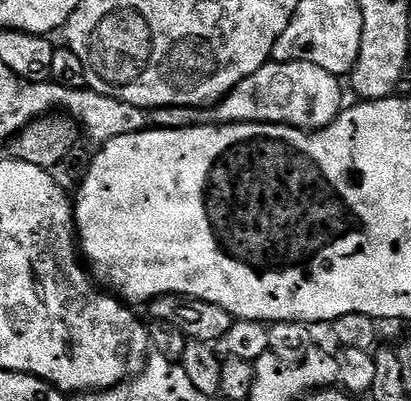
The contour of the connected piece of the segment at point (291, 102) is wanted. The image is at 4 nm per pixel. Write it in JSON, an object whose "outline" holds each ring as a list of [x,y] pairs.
{"outline":[[[269,62],[250,74],[238,86],[234,86],[213,108],[187,108],[186,106],[166,106],[153,108],[148,112],[151,127],[166,130],[193,128],[199,124],[241,124],[242,122],[262,122],[263,124],[289,124],[292,128],[319,130],[332,124],[334,118],[345,107],[341,81],[330,75],[322,66],[310,62]]]}

